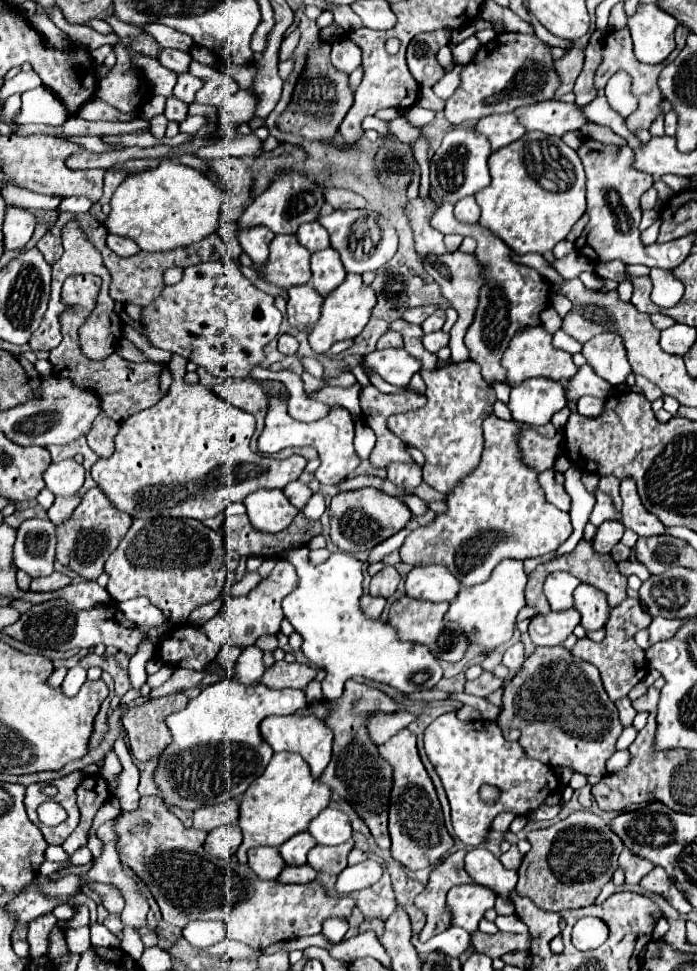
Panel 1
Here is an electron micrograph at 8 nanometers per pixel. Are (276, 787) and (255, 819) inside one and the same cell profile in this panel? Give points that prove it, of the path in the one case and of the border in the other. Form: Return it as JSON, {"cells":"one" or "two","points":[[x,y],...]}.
{"cells":"one","points":[[270,804]]}

